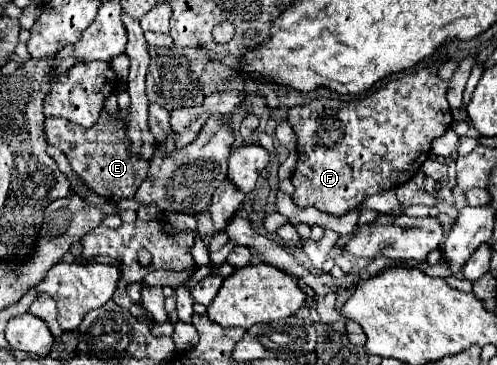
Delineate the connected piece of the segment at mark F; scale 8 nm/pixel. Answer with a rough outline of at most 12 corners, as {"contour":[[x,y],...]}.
{"contour":[[445,55],[291,107],[293,201],[333,215],[409,181],[453,121]]}

